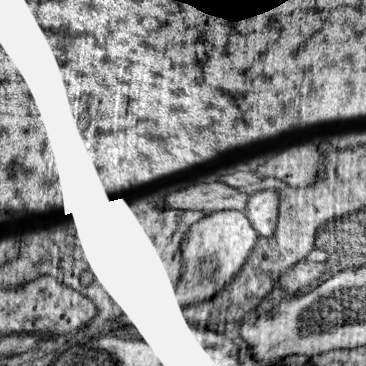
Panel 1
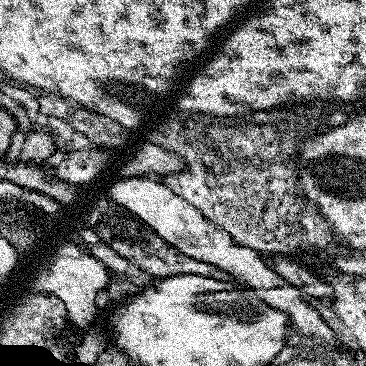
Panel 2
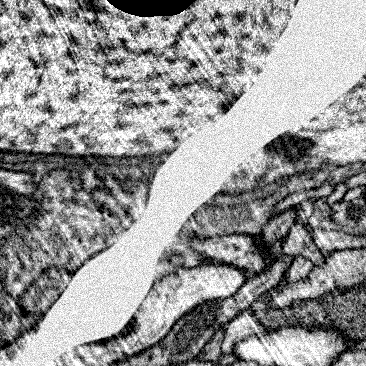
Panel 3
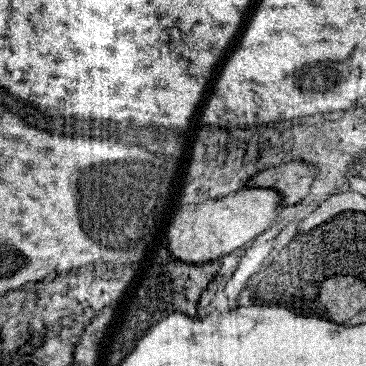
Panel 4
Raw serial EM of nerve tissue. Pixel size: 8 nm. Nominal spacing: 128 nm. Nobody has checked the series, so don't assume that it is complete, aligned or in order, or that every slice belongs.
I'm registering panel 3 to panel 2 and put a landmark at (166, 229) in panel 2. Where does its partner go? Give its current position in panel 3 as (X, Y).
(179, 313)

